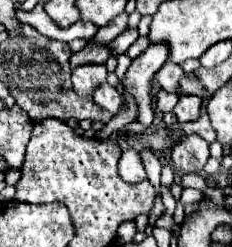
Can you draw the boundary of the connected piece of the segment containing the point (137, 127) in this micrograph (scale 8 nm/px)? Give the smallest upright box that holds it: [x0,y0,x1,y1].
[110,110,216,156]

